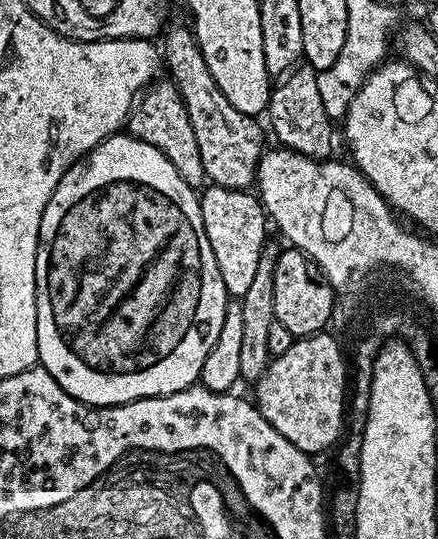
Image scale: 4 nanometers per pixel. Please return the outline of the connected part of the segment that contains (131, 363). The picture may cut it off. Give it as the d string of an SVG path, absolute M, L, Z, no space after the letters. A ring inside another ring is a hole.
M118 132L113 137L105 139L90 154L86 154L81 161L74 164L70 170L66 170L64 176L59 180L59 184L41 217L39 240L37 241L37 259L35 260L35 284L37 285L37 356L40 365L44 366L47 372L51 372L51 376L55 376L57 383L72 398L86 402L89 406L122 406L125 402L134 402L140 398L162 398L165 394L174 394L194 385L201 377L203 360L207 360L207 352L211 352L215 340L219 340L219 328L223 328L223 320L225 319L225 307L227 305L225 285L223 284L223 276L219 276L219 264L215 264L215 252L211 252L211 240L207 240L207 232L203 228L201 199L198 191L194 187L188 186L183 180L183 176L179 176L179 172L175 172L175 164L171 164L171 160L167 160L167 156L163 156L163 152L159 152L159 148L155 148L125 132Z

